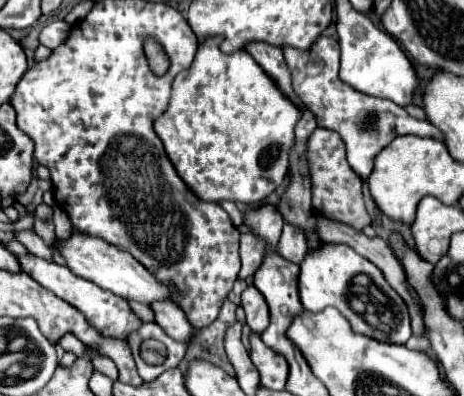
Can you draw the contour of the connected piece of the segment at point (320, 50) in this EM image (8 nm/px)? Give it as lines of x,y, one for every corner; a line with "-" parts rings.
317,37
317,41
307,49
283,49
285,61
291,71
293,79
293,91
301,99
301,103
315,115
319,127
333,129
341,135
347,147
347,161
353,167
353,171
367,179
373,169
373,157
389,145
397,135
421,135
421,137
435,137
443,139
443,133
431,125
429,121
421,121
411,117
403,107
395,105
393,101
377,99
365,93
355,91
353,87
345,85
339,79
339,45
333,37

